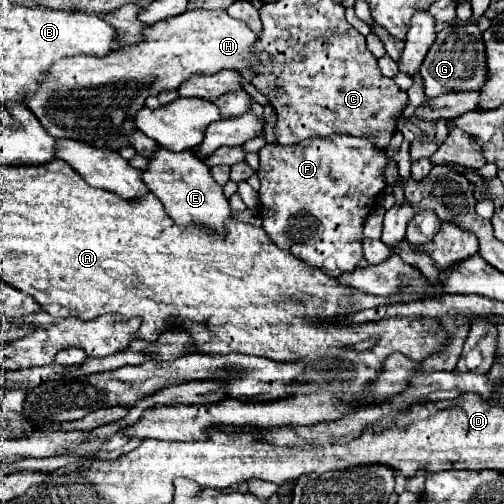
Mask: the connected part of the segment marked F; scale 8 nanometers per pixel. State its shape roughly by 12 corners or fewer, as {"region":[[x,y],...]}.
{"region":[[264,144],[262,228],[334,278],[362,258],[386,150]]}

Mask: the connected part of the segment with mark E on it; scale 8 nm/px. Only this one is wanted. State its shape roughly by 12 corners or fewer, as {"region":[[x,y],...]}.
{"region":[[158,146],[142,180],[180,226],[218,232],[222,186],[192,152]]}

